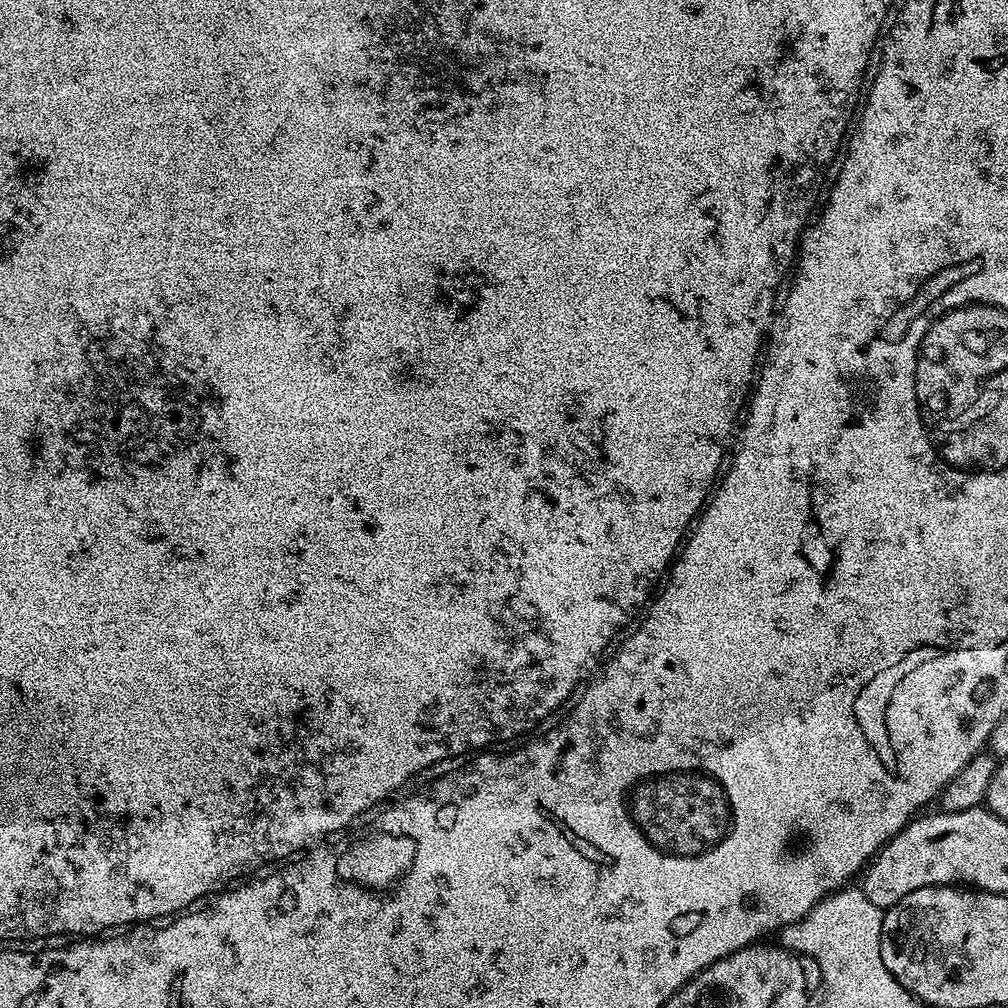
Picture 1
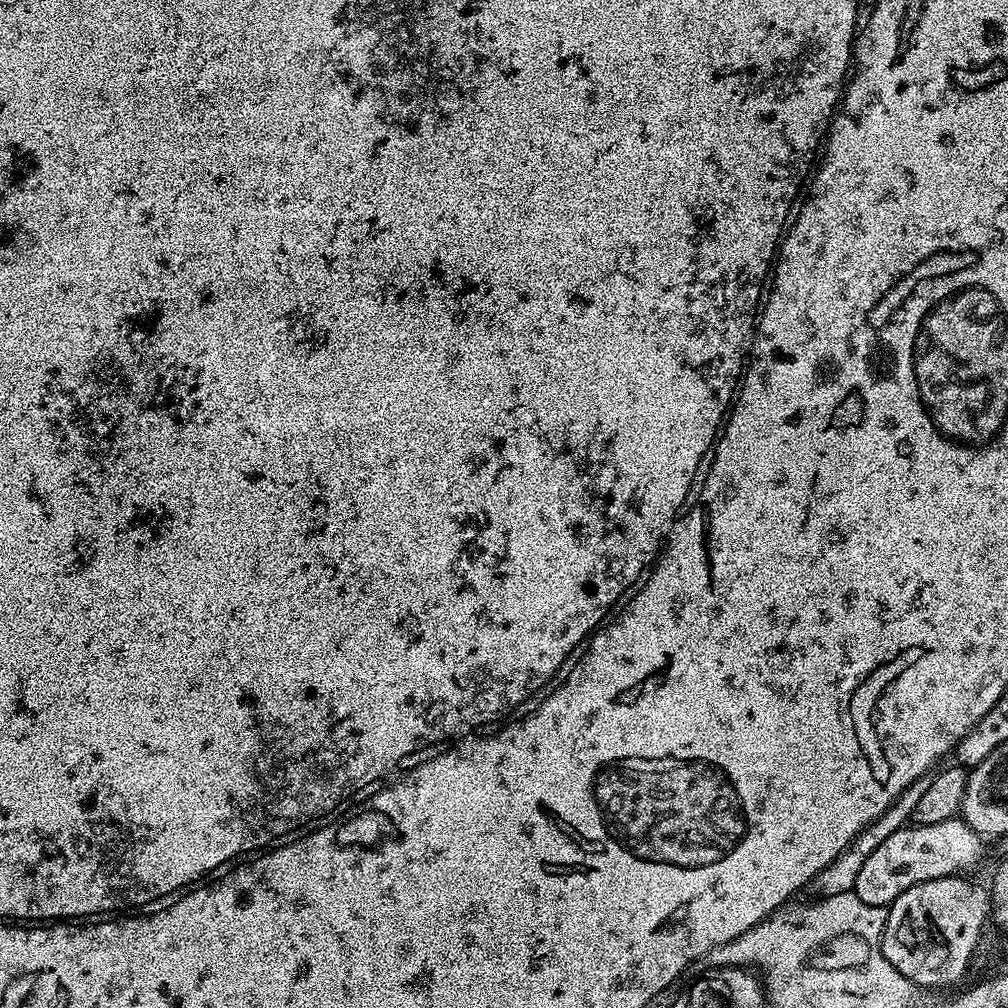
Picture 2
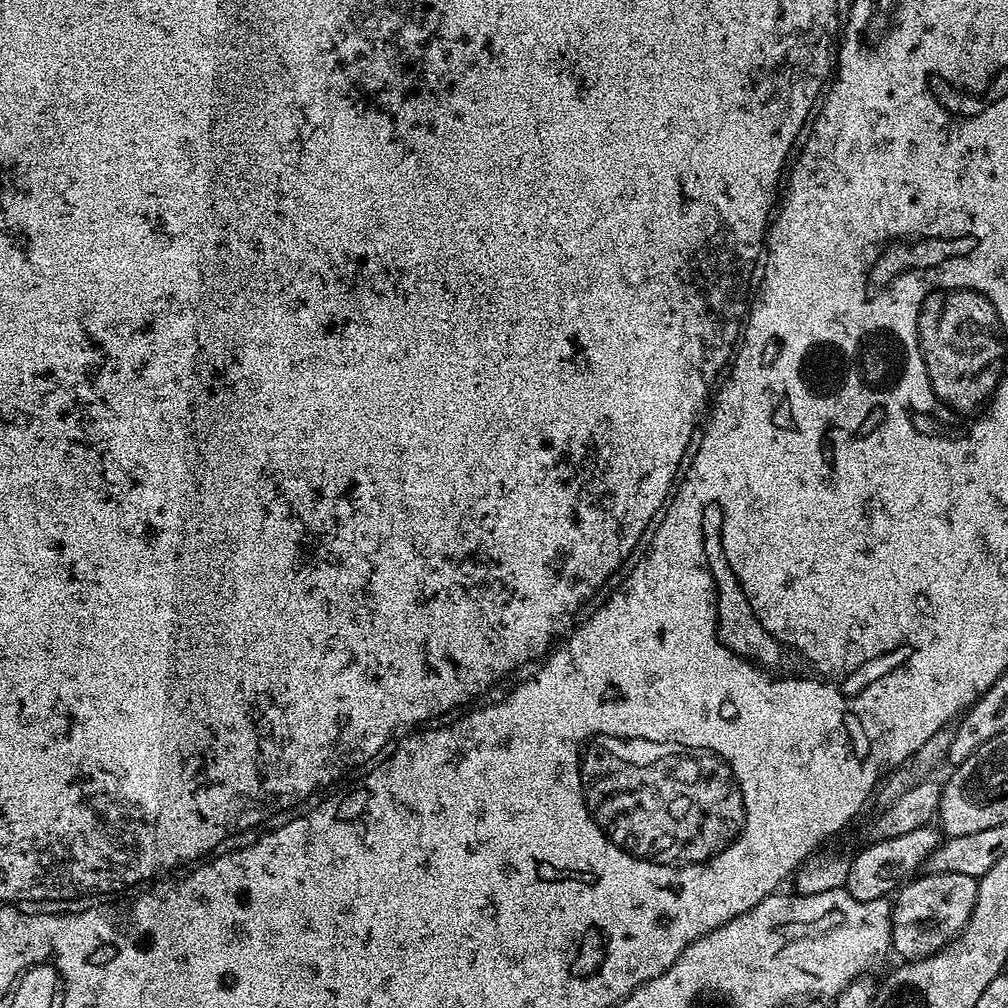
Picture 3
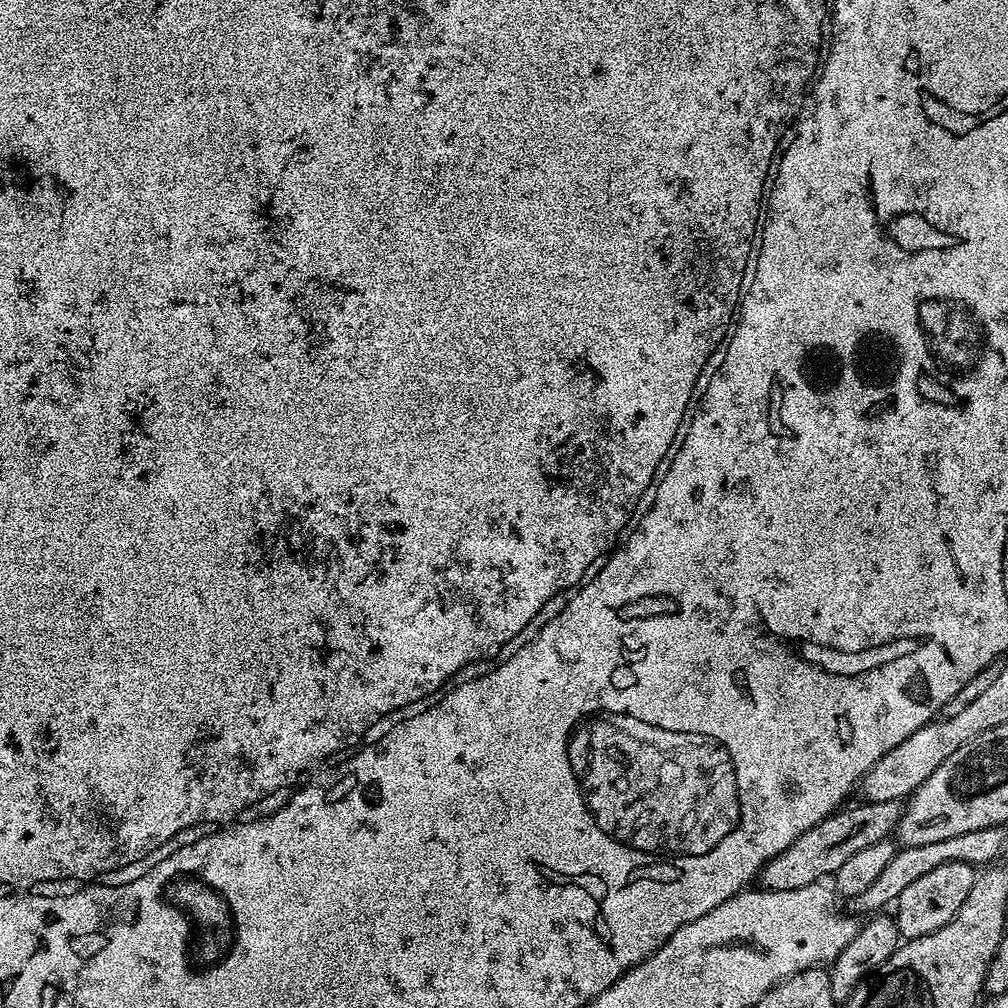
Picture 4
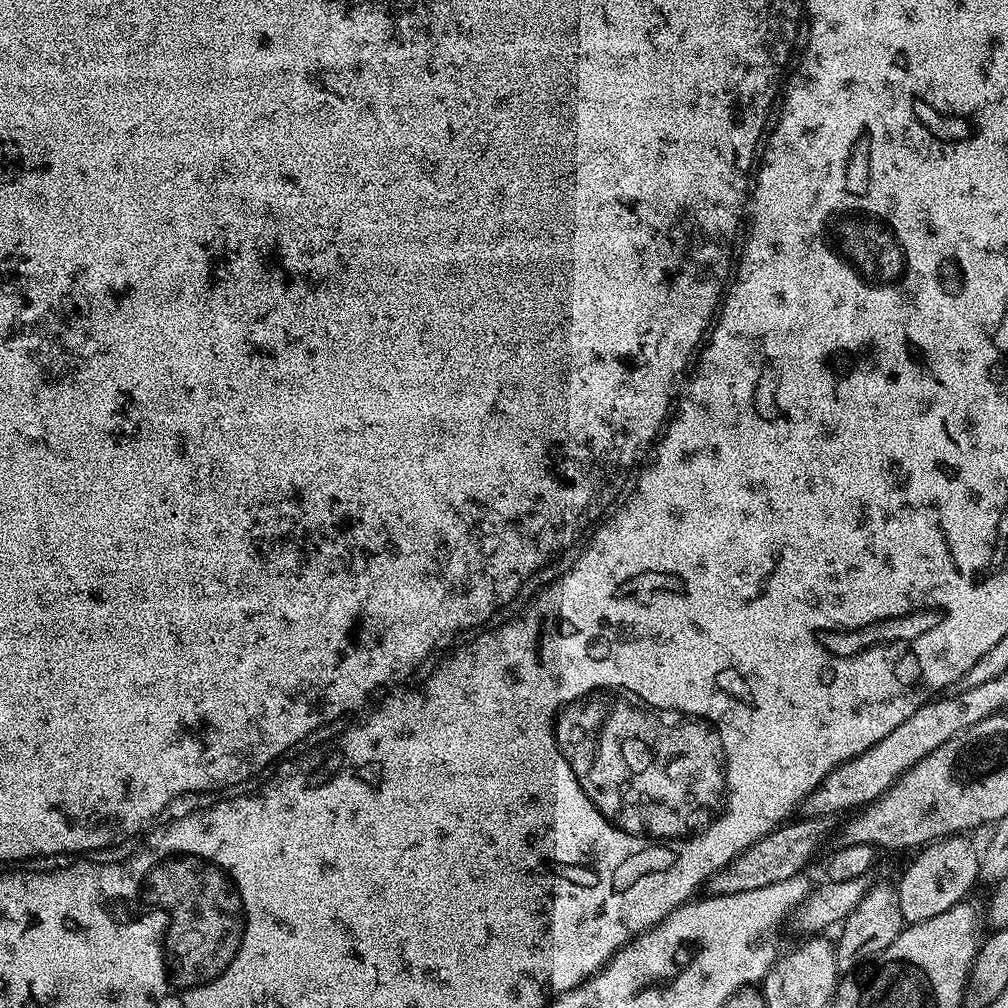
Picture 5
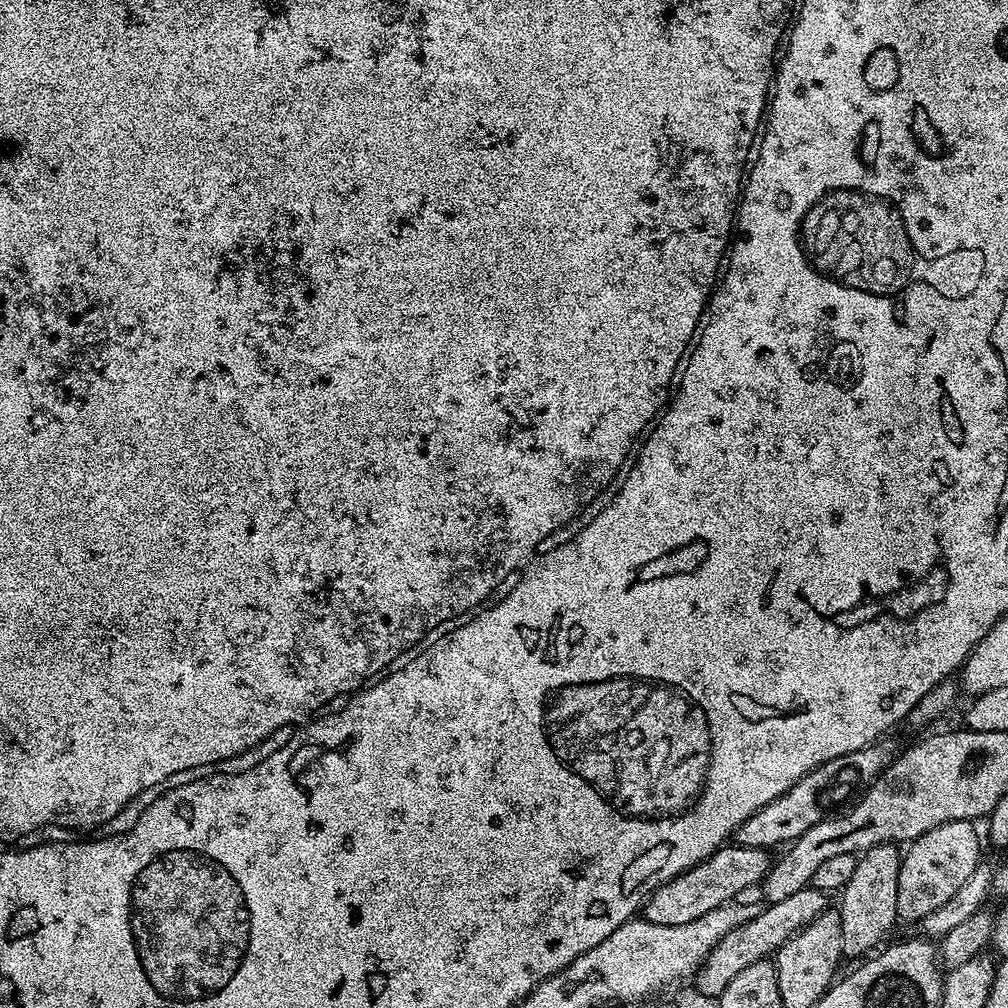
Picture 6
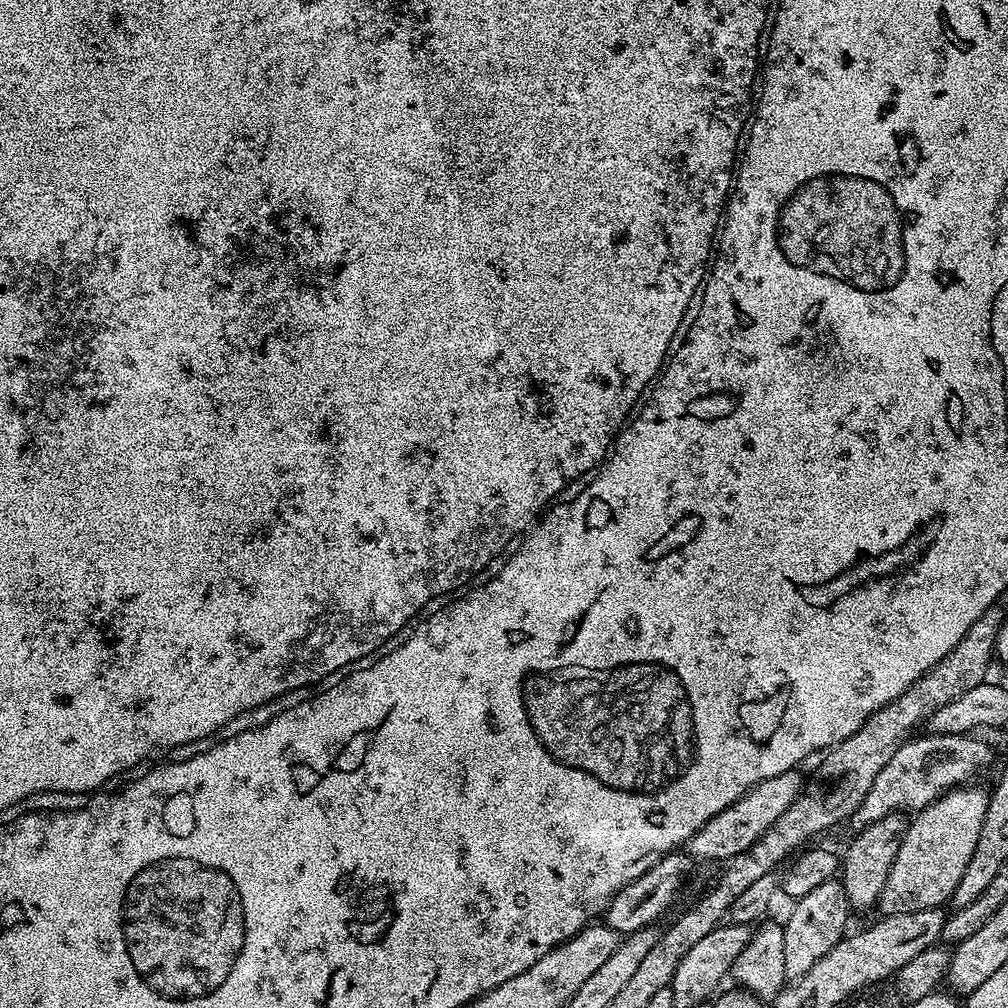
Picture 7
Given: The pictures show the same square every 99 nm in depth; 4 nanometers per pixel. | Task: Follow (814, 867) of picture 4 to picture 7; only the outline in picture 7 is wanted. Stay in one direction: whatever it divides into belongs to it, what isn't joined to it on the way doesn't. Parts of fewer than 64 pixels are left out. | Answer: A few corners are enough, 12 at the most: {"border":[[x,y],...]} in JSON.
{"border":[[673,850],[609,902],[618,934],[651,928],[672,908],[694,865]]}

